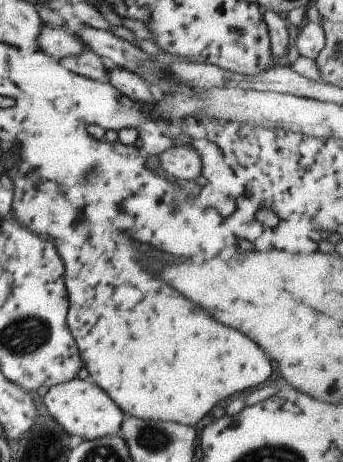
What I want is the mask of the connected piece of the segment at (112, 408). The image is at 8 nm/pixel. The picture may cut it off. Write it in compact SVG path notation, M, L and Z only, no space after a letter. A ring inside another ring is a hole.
M78 377L50 387L43 397L47 412L62 425L76 441L90 441L116 435L125 419L122 410L98 384Z

